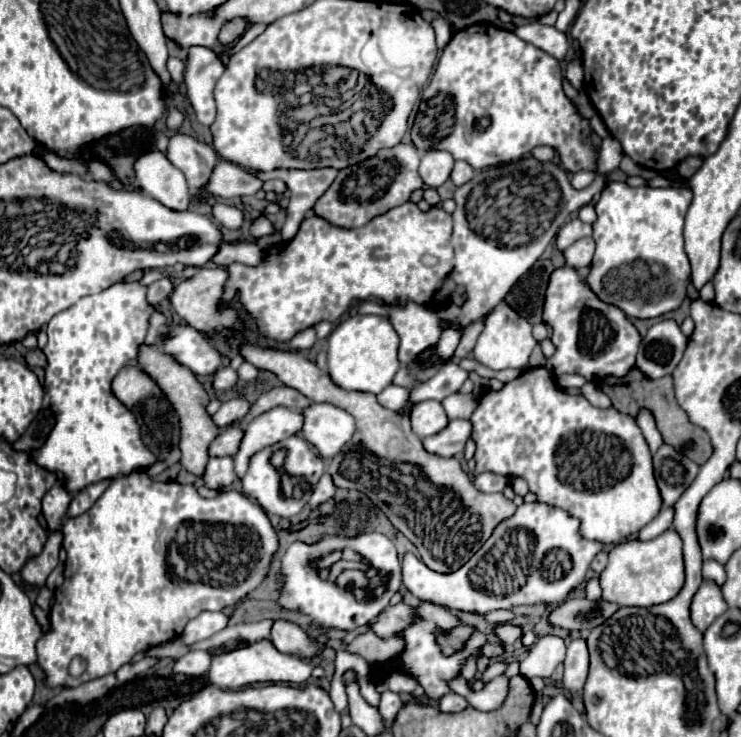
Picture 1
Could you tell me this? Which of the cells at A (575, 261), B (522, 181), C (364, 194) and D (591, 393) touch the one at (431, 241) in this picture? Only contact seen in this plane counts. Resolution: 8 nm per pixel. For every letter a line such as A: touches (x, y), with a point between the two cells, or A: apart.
A: apart
B: touches (451, 245)
C: touches (362, 225)
D: apart

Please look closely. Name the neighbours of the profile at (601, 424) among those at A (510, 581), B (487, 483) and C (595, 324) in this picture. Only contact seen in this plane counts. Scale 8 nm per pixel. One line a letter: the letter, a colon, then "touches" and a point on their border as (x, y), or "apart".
A: touches (578, 522)
B: touches (491, 472)
C: touches (548, 370)

